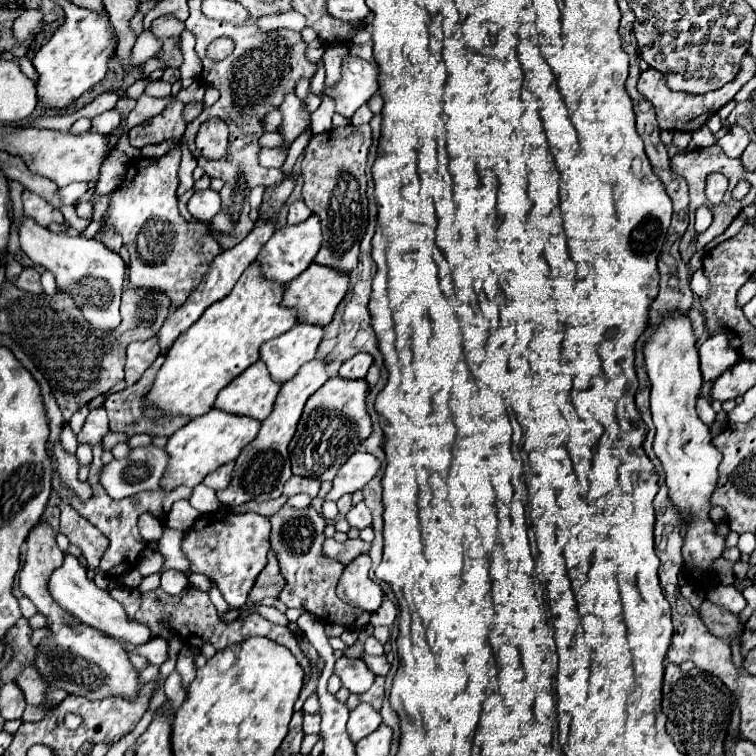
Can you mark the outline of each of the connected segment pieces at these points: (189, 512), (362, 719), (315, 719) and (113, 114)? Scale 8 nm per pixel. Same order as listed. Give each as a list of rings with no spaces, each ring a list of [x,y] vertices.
[[[186,499],[182,501],[176,501],[172,505],[172,519],[170,519],[170,529],[182,529],[182,531],[188,531],[194,521],[200,517],[200,513],[196,509],[190,507],[190,503]]]
[[[360,703],[354,711],[350,711],[348,733],[350,733],[352,741],[358,743],[362,737],[370,735],[380,723],[382,723],[380,713],[378,713],[372,705],[368,705],[368,703]]]
[[[304,713],[302,730],[304,735],[317,734],[320,732],[321,717],[319,714]]]
[[[112,109],[112,111],[106,111],[98,117],[92,119],[92,125],[90,125],[90,131],[92,133],[110,133],[112,129],[116,129],[120,125],[122,117],[120,117],[120,111],[118,109]]]

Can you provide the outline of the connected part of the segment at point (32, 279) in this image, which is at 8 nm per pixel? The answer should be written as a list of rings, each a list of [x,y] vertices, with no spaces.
[[[24,267],[22,273],[16,277],[14,281],[16,287],[30,291],[30,293],[42,293],[42,285],[40,285],[40,273],[34,267]]]

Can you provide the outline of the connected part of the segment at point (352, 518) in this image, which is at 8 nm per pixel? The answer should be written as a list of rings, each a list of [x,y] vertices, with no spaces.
[[[358,503],[354,505],[348,515],[346,515],[350,527],[356,527],[356,529],[366,529],[372,525],[372,515],[370,515],[370,509],[364,505],[364,503]]]

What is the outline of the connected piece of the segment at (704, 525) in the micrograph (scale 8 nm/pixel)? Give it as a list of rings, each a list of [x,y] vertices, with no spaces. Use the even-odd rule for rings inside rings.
[[[668,311],[656,331],[644,343],[644,365],[650,379],[652,421],[656,425],[654,453],[662,461],[670,499],[678,507],[682,519],[692,517],[684,525],[684,565],[696,577],[712,577],[712,561],[726,549],[724,537],[714,533],[710,519],[710,495],[716,487],[720,451],[710,443],[710,429],[696,415],[696,399],[702,387],[700,361],[696,349],[696,335],[688,313]]]

